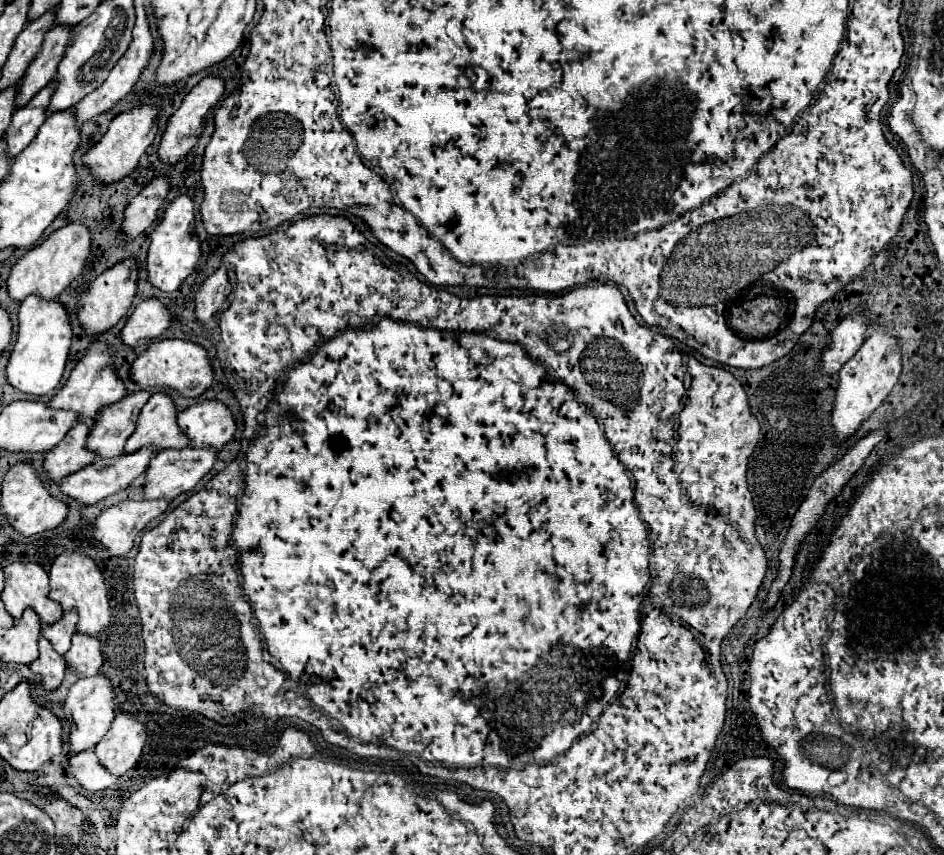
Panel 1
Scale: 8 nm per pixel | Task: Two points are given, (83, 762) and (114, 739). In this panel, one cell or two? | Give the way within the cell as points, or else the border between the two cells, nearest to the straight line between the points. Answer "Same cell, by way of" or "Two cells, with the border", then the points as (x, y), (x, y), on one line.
Two cells, with the border (94, 748), (101, 764), (104, 764), (105, 768), (109, 769), (109, 772), (122, 778)

